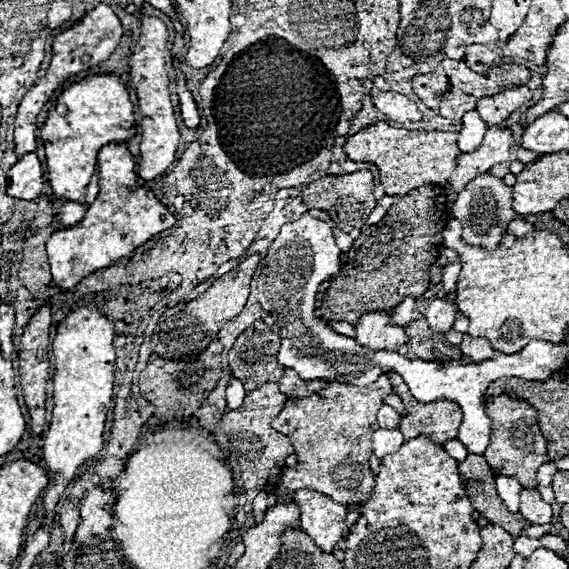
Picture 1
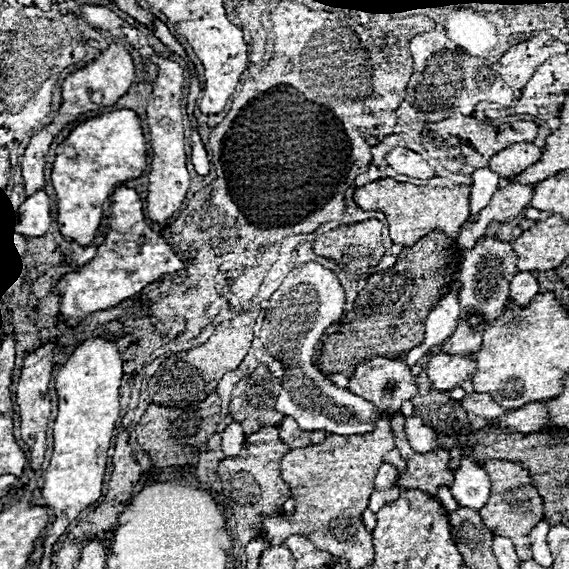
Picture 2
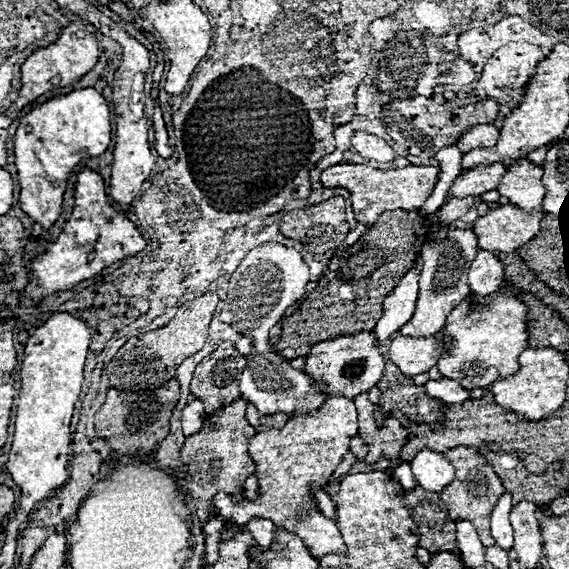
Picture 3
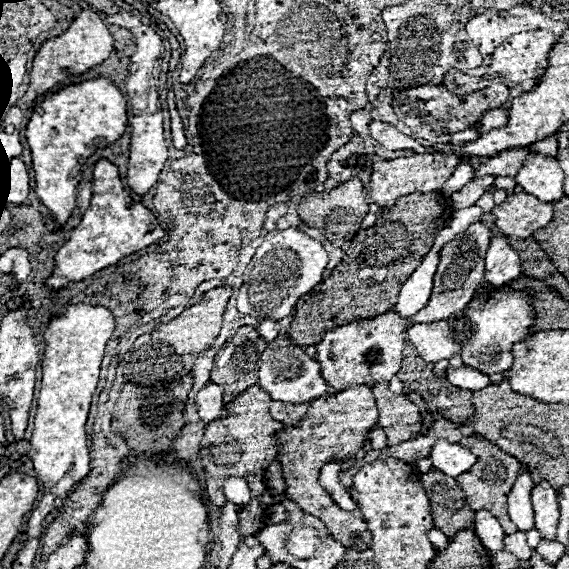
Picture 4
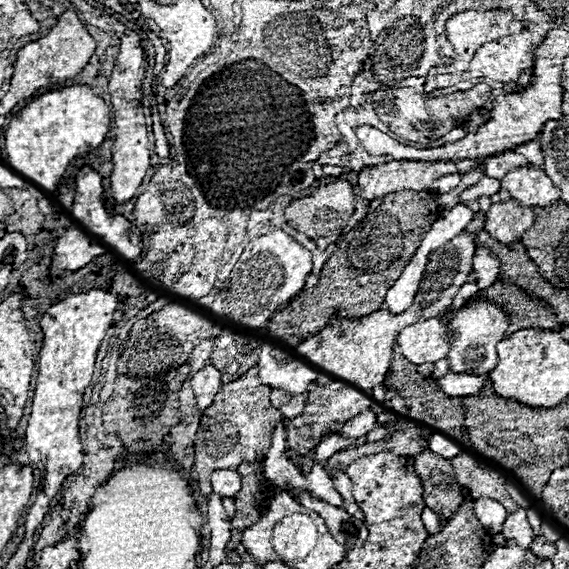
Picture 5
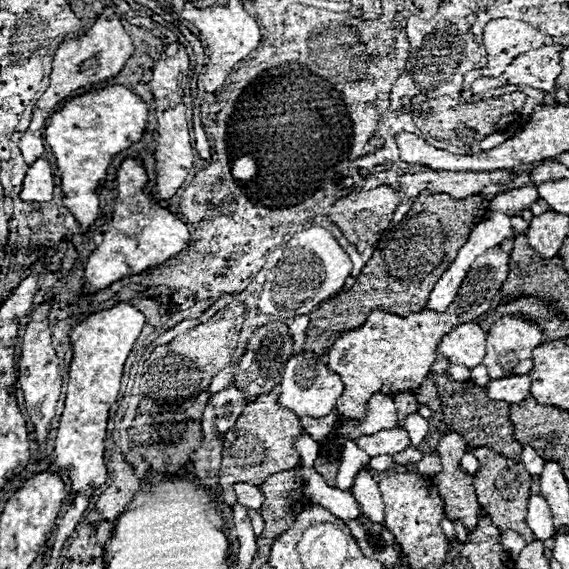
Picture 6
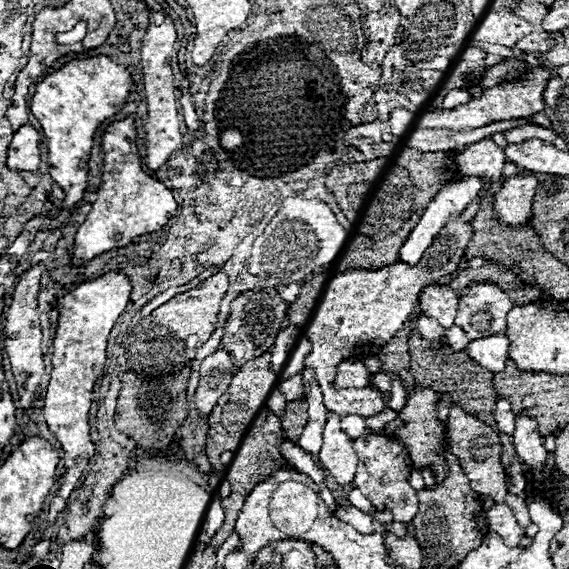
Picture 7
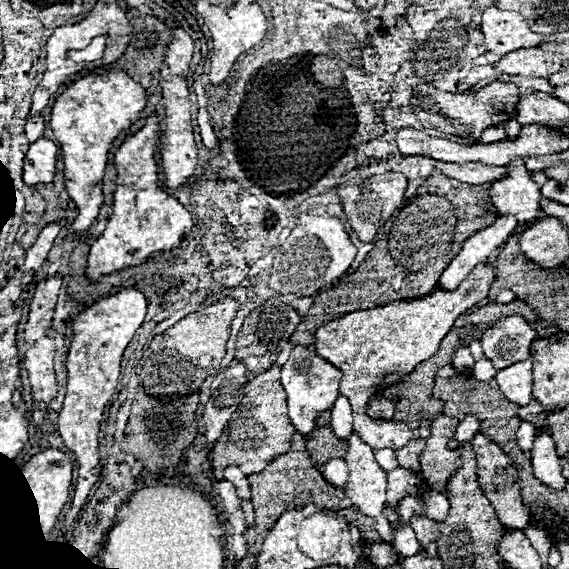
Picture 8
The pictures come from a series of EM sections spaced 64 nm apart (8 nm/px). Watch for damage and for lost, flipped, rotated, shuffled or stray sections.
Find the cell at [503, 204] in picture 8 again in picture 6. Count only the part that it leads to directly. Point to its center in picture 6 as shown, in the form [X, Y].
[517, 200]

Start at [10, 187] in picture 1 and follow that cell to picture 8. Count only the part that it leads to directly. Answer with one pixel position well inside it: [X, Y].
[40, 160]

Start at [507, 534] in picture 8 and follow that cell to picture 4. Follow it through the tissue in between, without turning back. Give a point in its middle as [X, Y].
[517, 544]

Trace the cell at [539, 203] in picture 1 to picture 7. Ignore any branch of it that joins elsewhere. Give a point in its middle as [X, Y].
[512, 205]

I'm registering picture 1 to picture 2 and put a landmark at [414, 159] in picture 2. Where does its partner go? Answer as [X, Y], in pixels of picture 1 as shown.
[403, 105]

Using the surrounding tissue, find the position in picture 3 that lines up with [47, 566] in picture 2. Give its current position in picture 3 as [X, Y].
[10, 548]

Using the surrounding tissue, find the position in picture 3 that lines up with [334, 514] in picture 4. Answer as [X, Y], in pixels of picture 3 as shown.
[313, 526]

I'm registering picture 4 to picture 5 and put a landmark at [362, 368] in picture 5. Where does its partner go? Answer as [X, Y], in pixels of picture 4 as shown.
[378, 361]

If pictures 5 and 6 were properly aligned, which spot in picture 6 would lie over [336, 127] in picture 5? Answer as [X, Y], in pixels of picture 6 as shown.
[376, 132]

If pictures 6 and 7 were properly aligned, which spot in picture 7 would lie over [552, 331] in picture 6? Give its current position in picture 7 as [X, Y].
[527, 292]

